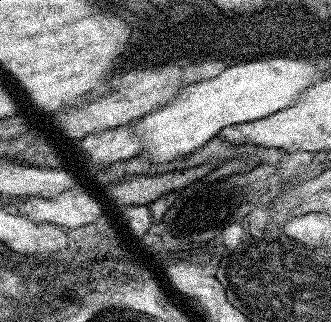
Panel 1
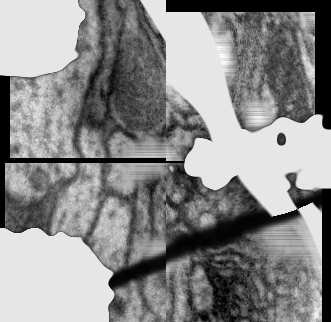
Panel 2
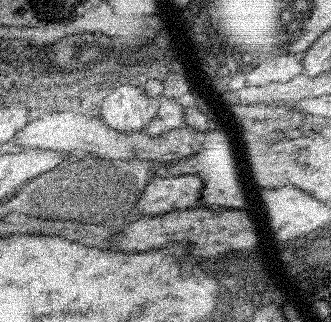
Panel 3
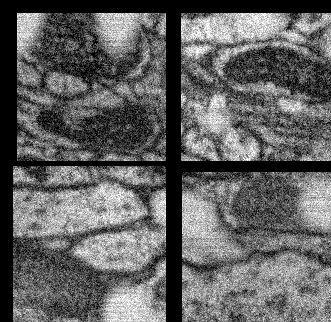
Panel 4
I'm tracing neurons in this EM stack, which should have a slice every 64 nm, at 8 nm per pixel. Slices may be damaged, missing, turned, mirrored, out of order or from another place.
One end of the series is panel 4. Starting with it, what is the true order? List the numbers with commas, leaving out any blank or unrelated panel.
4, 2, 3, 1

